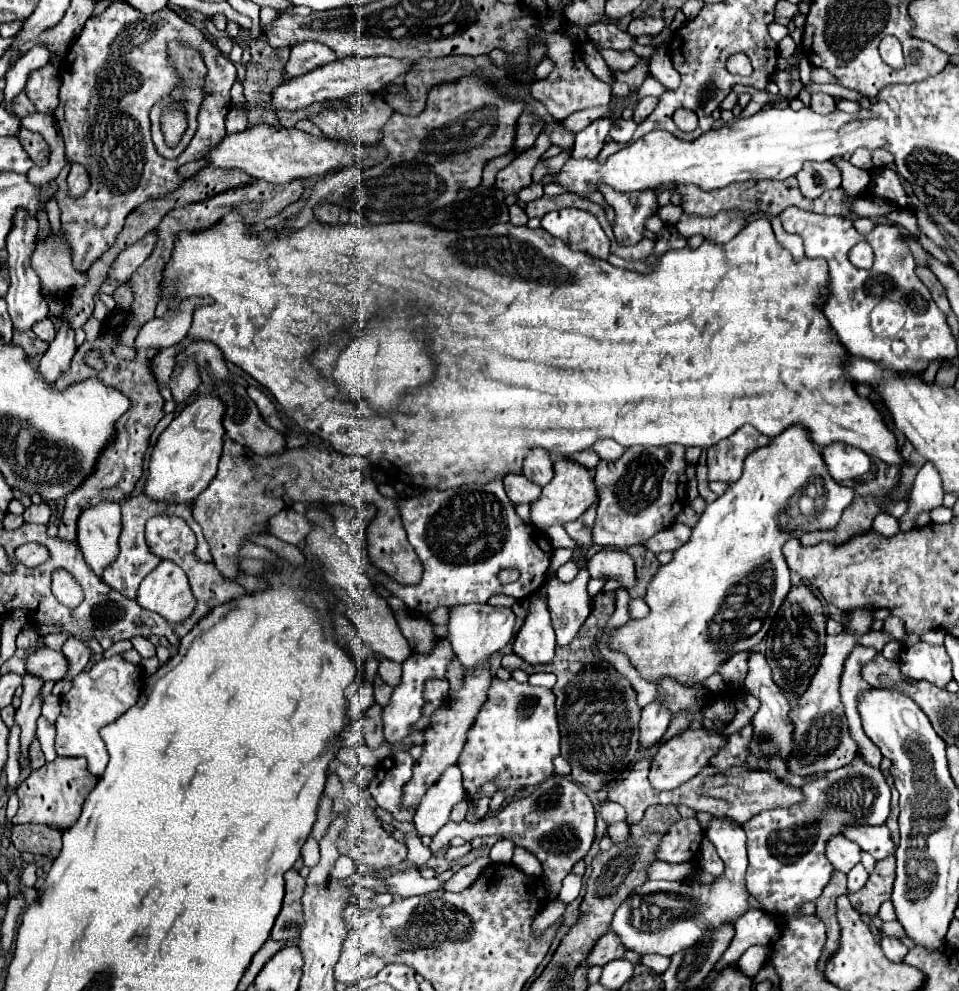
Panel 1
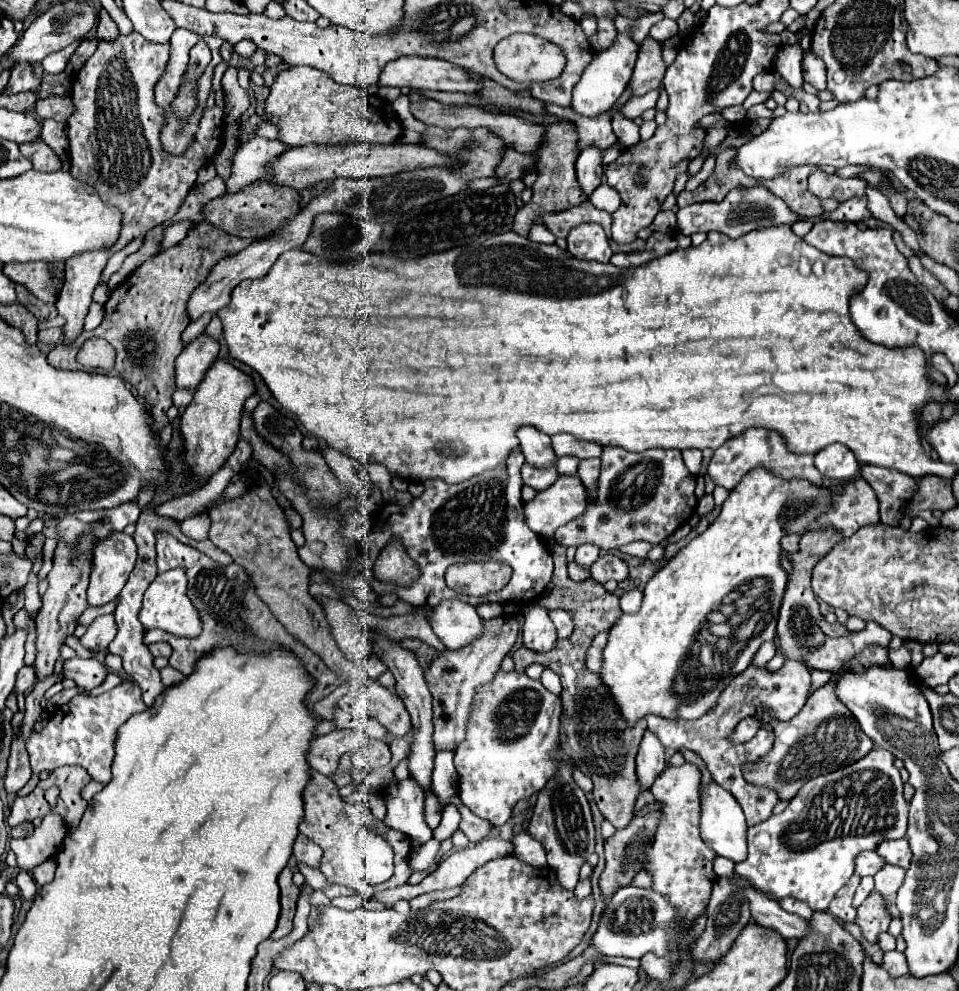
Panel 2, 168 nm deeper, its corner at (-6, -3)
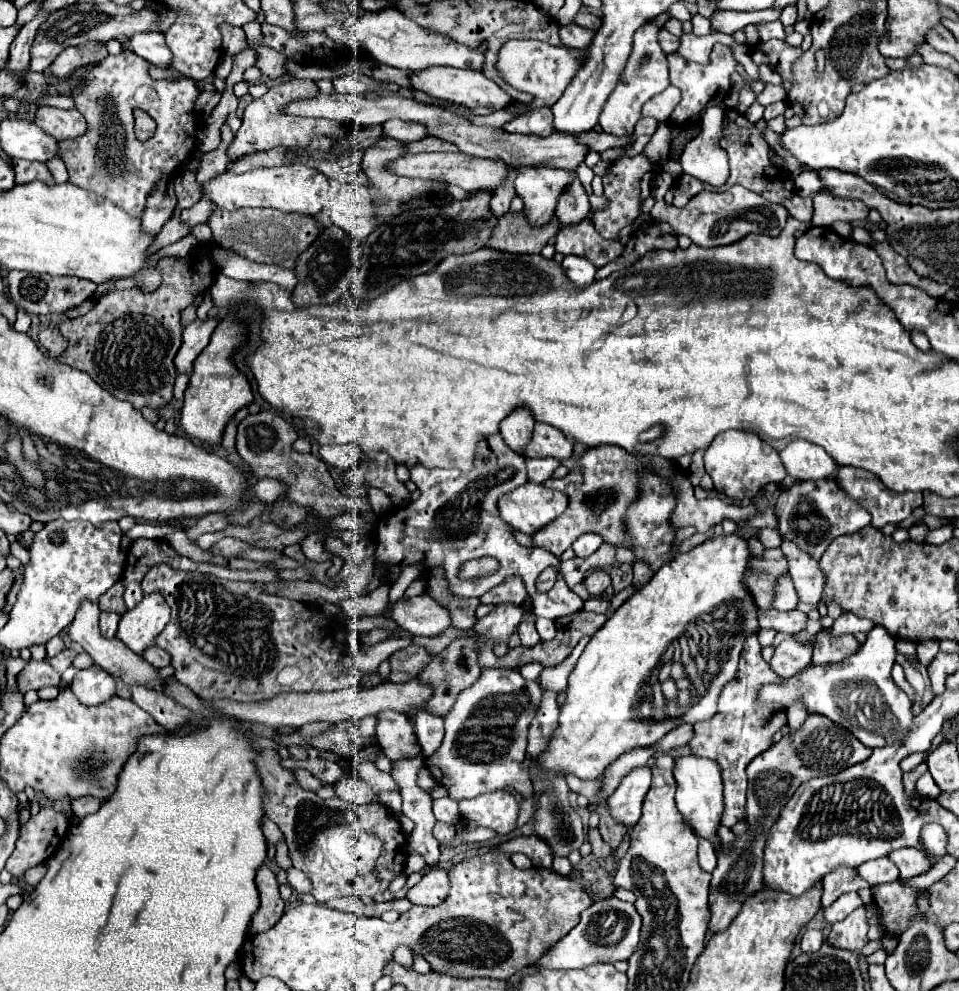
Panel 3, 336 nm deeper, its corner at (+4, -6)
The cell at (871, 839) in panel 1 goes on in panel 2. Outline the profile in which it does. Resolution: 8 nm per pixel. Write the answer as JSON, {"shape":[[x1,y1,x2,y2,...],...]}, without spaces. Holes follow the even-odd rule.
{"shape":[[906,839,882,841,882,843,876,847,876,853,878,853,886,863,898,865,898,867,902,867,902,869,908,869,910,857,912,857,912,851,910,851]]}

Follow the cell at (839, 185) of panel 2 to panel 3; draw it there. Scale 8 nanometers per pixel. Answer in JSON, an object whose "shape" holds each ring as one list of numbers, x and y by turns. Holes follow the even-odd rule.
{"shape":[[820,190,812,196,814,200,814,226,830,226,836,220,860,224,868,218,868,206,860,200,850,198,836,198,826,190]]}

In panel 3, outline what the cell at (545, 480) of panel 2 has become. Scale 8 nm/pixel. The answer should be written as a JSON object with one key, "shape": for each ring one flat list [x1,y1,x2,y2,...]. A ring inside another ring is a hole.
{"shape":[[544,458,544,460,526,460,528,462,528,478,532,482,546,482,548,478,552,478,552,472,560,466,560,462,556,462,556,458]]}

